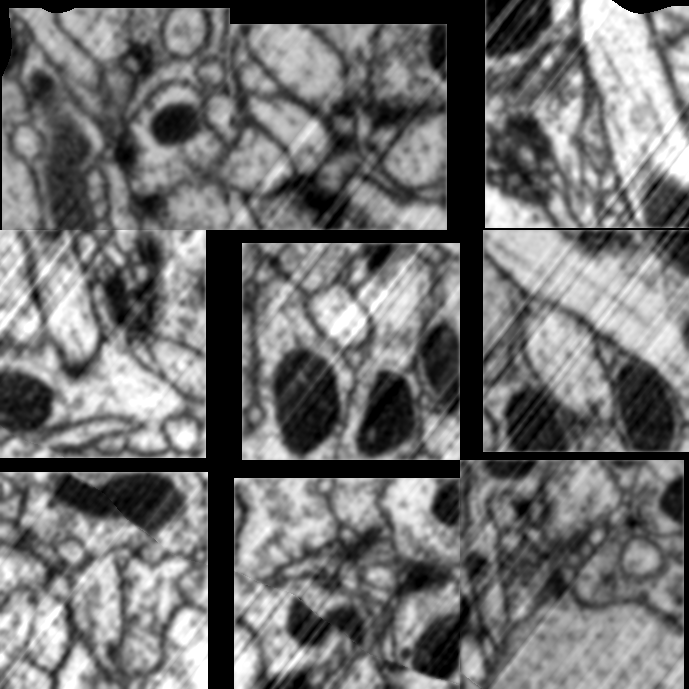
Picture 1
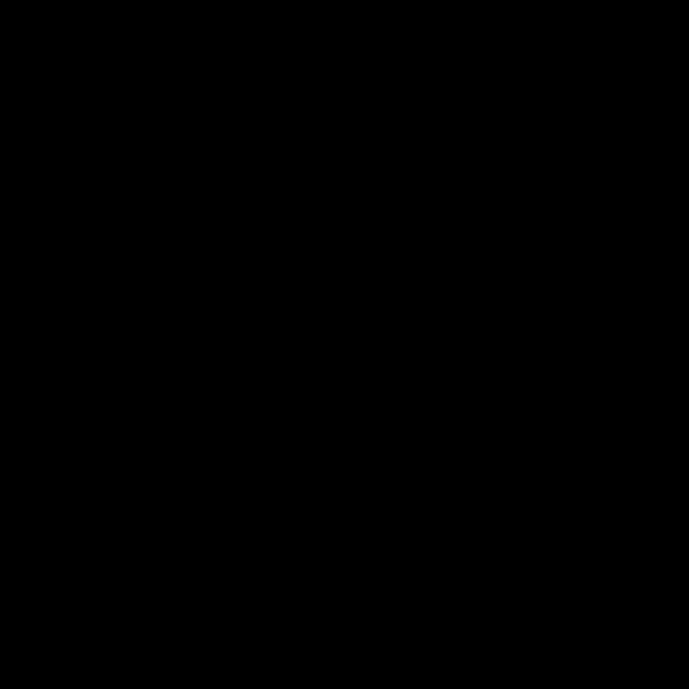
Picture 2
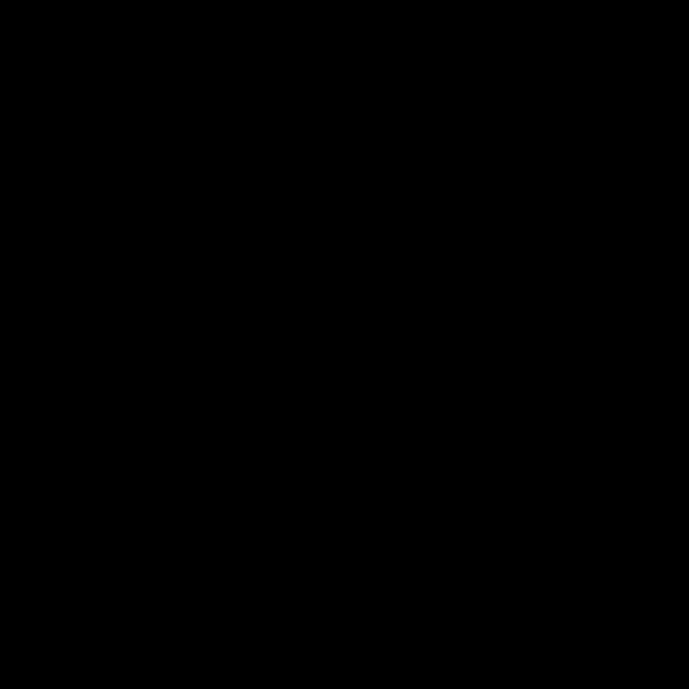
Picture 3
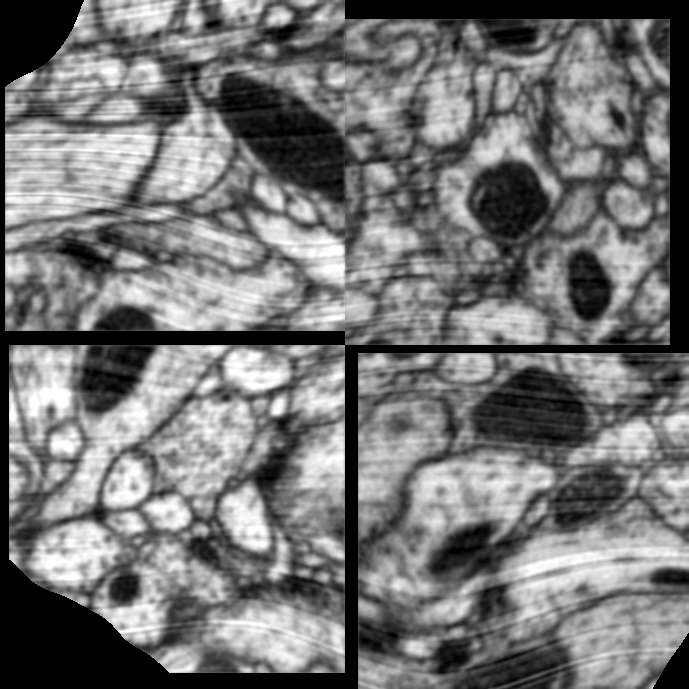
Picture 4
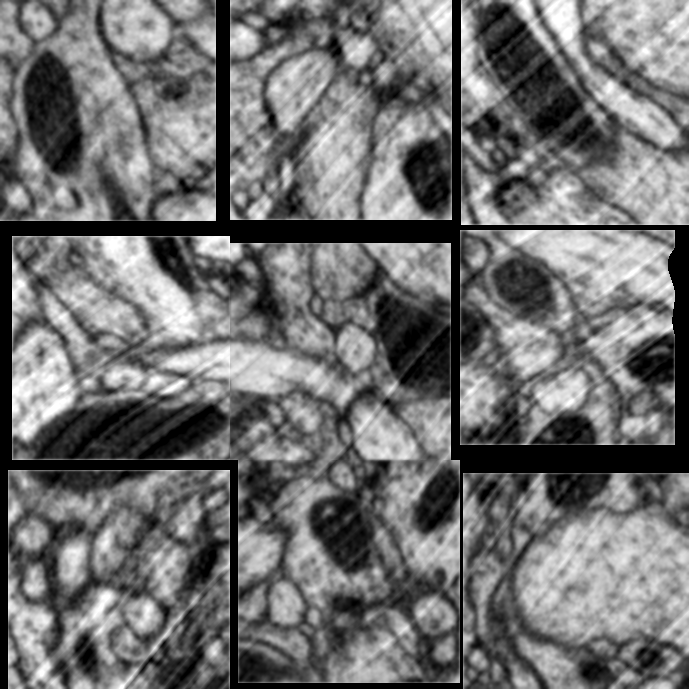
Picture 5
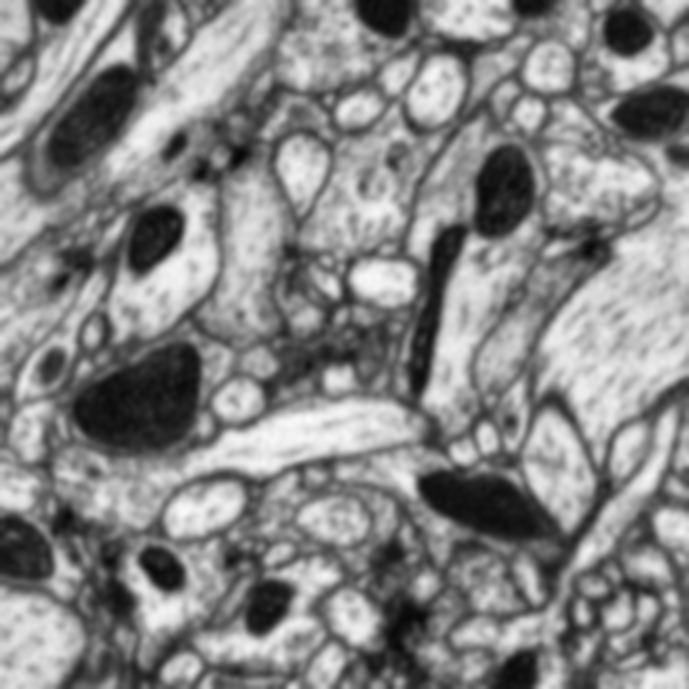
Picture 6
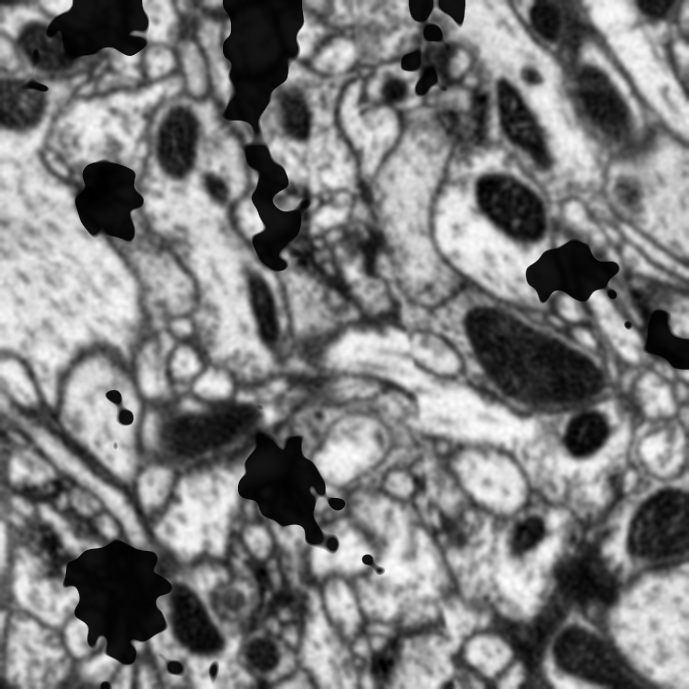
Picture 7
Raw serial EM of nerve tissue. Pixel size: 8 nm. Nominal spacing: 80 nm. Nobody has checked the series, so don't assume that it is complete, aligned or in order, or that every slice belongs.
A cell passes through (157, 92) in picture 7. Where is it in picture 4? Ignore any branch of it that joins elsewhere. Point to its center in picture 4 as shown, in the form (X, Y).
(66, 266)

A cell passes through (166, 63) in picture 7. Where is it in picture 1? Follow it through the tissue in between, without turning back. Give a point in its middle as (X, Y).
(226, 116)

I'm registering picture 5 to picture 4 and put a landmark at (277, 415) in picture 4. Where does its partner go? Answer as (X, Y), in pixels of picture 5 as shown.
(264, 194)

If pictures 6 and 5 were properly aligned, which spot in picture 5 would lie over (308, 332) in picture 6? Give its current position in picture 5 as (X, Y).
(285, 284)

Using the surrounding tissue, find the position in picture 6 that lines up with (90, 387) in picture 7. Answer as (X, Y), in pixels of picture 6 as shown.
(559, 464)

